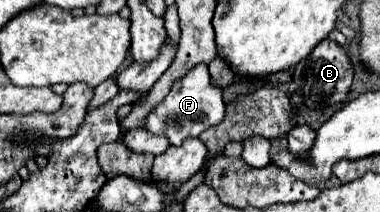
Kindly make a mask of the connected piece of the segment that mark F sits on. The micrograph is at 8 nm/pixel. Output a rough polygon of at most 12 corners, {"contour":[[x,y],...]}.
{"contour":[[196,65],[148,115],[170,145],[224,119],[222,89]]}

